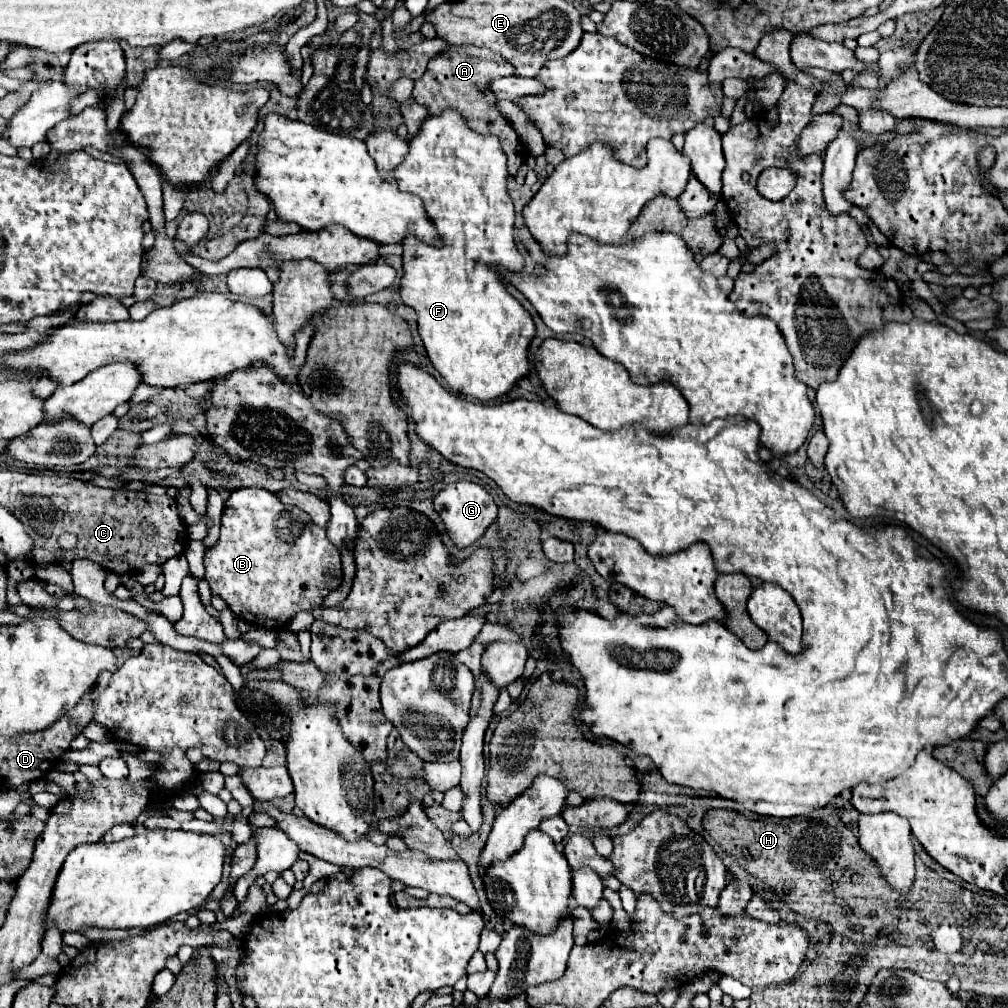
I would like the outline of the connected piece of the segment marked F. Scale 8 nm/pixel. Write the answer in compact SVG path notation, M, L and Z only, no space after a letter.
M445 110L445 114L439 114L439 116L429 116L425 122L423 122L423 128L421 128L421 134L411 138L409 140L409 154L405 156L405 160L393 170L395 174L395 180L397 180L397 186L401 192L409 192L409 194L415 194L421 198L423 202L423 208L429 216L429 220L433 222L443 246L441 248L435 248L435 246L429 246L425 242L421 242L419 238L415 238L413 230L409 230L409 234L405 236L403 240L403 278L401 278L401 284L399 284L399 292L401 292L401 300L405 306L413 308L417 312L417 324L419 324L419 336L425 344L425 350L427 350L427 356L431 360L431 364L435 366L435 370L449 382L449 386L453 388L453 392L463 392L465 396L473 398L473 400L497 400L499 396L503 396L505 392L509 392L515 382L523 376L529 374L529 344L531 340L535 338L535 324L533 324L533 318L529 316L529 312L507 292L507 286L505 286L505 278L501 276L501 270L509 270L509 272L521 272L525 262L523 262L523 256L517 252L517 246L515 246L515 236L513 236L513 220L515 220L515 212L513 212L513 202L507 194L507 158L501 150L501 144L497 142L497 138L493 136L483 136L483 134L477 134L473 130L469 130L469 126L465 126L465 120L461 118L461 114L457 114L455 110Z

